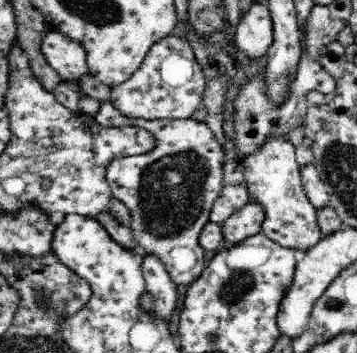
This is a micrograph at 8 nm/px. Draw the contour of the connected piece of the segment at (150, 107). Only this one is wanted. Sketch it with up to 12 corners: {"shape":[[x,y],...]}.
{"shape":[[168,34],[111,88],[128,118],[188,119],[205,72],[193,45]]}

